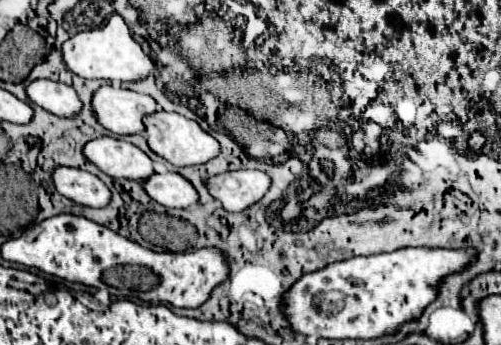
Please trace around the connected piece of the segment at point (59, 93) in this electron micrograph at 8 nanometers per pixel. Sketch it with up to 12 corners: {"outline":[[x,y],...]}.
{"outline":[[38,79],[26,87],[32,103],[76,117],[82,101],[70,85]]}

